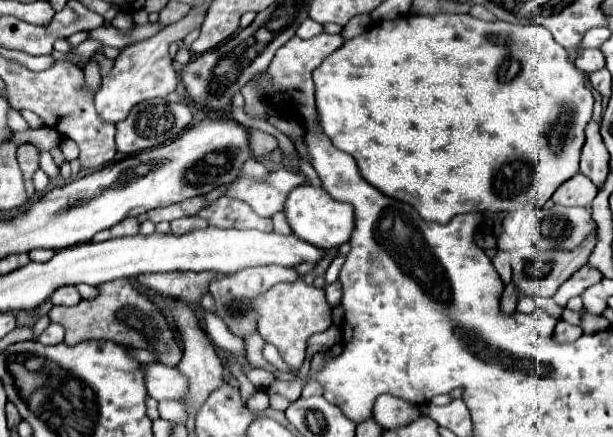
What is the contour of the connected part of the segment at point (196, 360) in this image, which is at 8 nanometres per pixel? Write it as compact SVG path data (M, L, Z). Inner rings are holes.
M155 297L155 301L165 309L165 313L171 315L173 325L177 327L177 331L181 333L181 339L183 339L183 359L179 363L179 371L187 377L189 387L187 387L187 395L181 399L181 403L185 405L187 415L193 419L199 413L201 405L211 395L211 391L215 391L215 387L223 385L223 363L217 357L215 347L211 345L211 341L207 339L207 335L199 327L199 317L195 315L195 311L185 301L169 301L167 303L161 297Z

